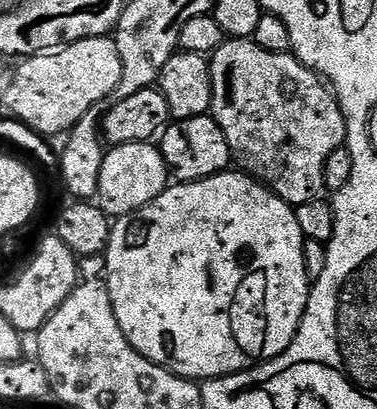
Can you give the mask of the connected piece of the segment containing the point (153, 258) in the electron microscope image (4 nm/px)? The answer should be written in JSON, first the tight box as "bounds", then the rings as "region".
{"bounds":[106,171,310,380],"region":[[[243,171],[220,172],[217,176],[195,180],[189,184],[173,183],[165,188],[164,193],[154,202],[150,202],[142,210],[133,212],[131,216],[119,217],[113,223],[106,253],[106,279],[110,290],[110,302],[114,306],[114,318],[118,318],[122,334],[126,334],[130,346],[134,346],[138,354],[142,354],[158,366],[167,368],[175,376],[181,376],[183,380],[217,380],[219,376],[233,376],[235,372],[246,372],[249,368],[255,368],[257,364],[266,364],[288,349],[300,328],[308,305],[310,281],[304,261],[304,241],[295,207]]]}

